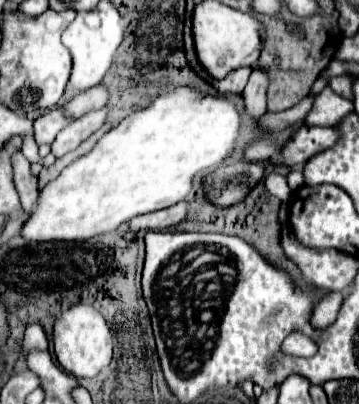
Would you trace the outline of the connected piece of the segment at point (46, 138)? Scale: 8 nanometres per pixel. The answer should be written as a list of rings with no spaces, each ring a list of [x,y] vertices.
[[[54,108],[34,122],[34,136],[38,144],[52,144],[56,134],[70,122],[60,114],[62,108]]]

